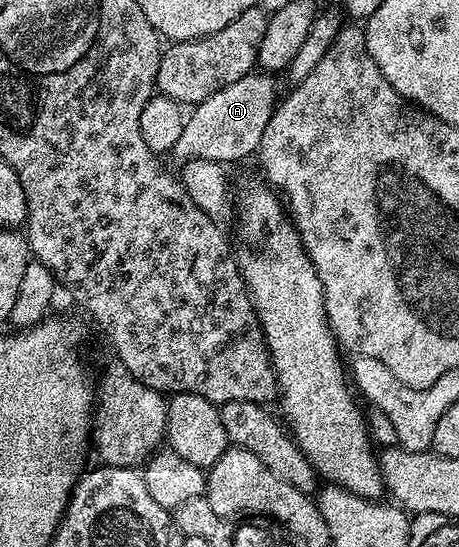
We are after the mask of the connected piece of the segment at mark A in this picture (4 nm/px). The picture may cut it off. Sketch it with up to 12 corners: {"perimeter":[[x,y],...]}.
{"perimeter":[[253,71],[186,114],[176,162],[258,152],[277,104]]}

